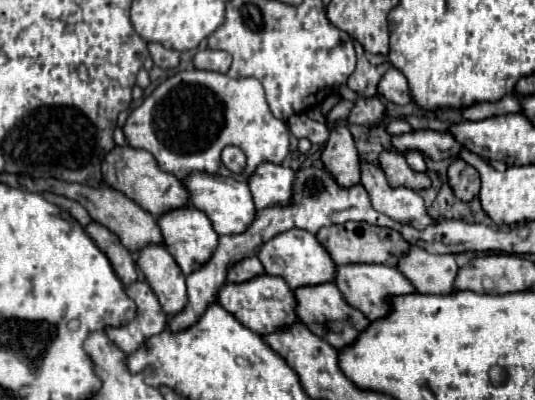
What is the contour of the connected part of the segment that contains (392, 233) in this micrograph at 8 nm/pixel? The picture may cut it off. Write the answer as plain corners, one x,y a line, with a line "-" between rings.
345,222
345,226
329,226
317,232
319,242
327,248
331,258
341,264
385,264
391,268
397,268
399,258
405,256
411,248
411,242
407,242
401,232
393,228
373,226
367,222

